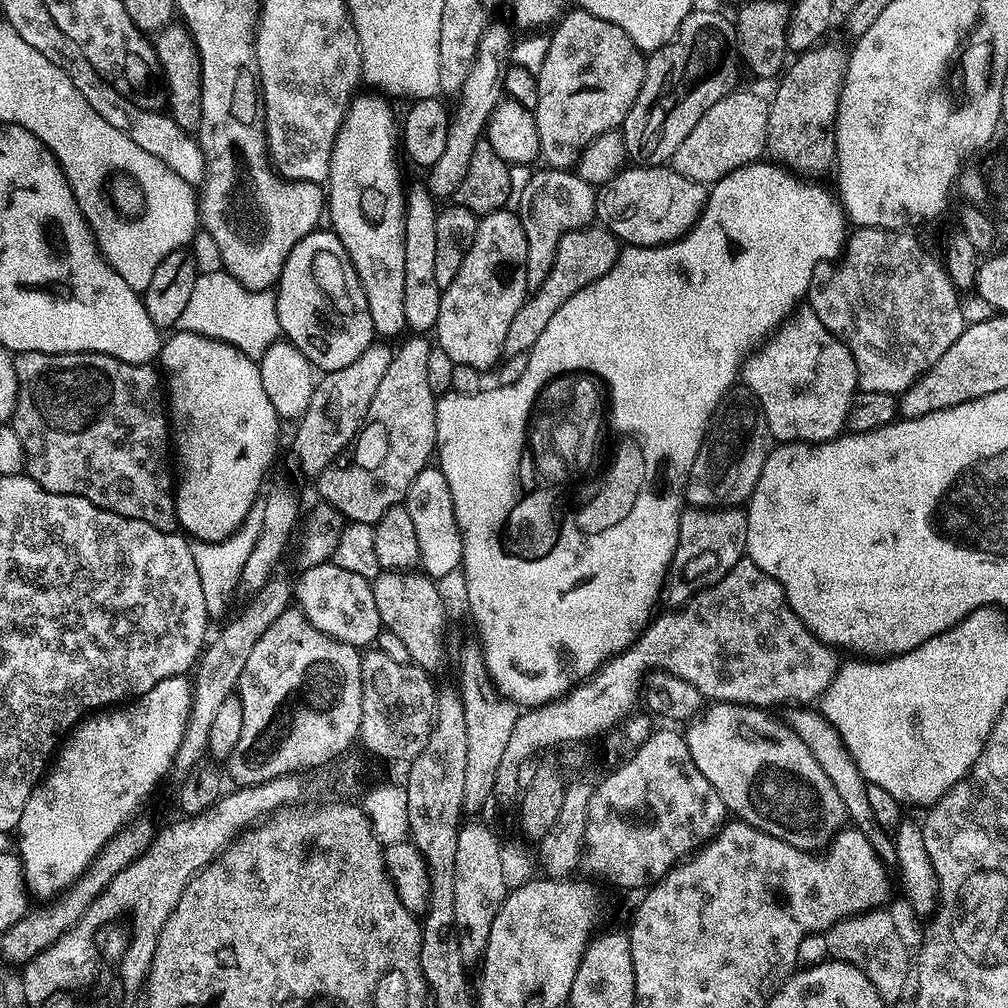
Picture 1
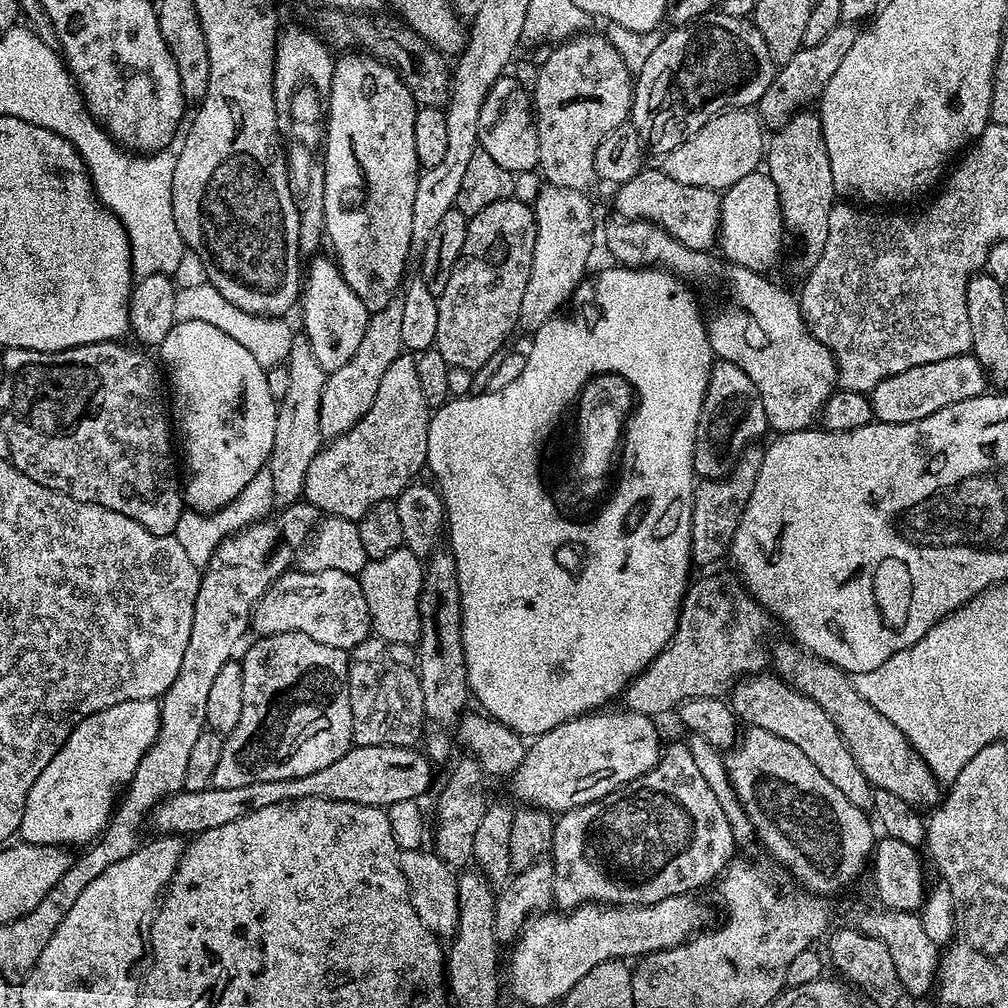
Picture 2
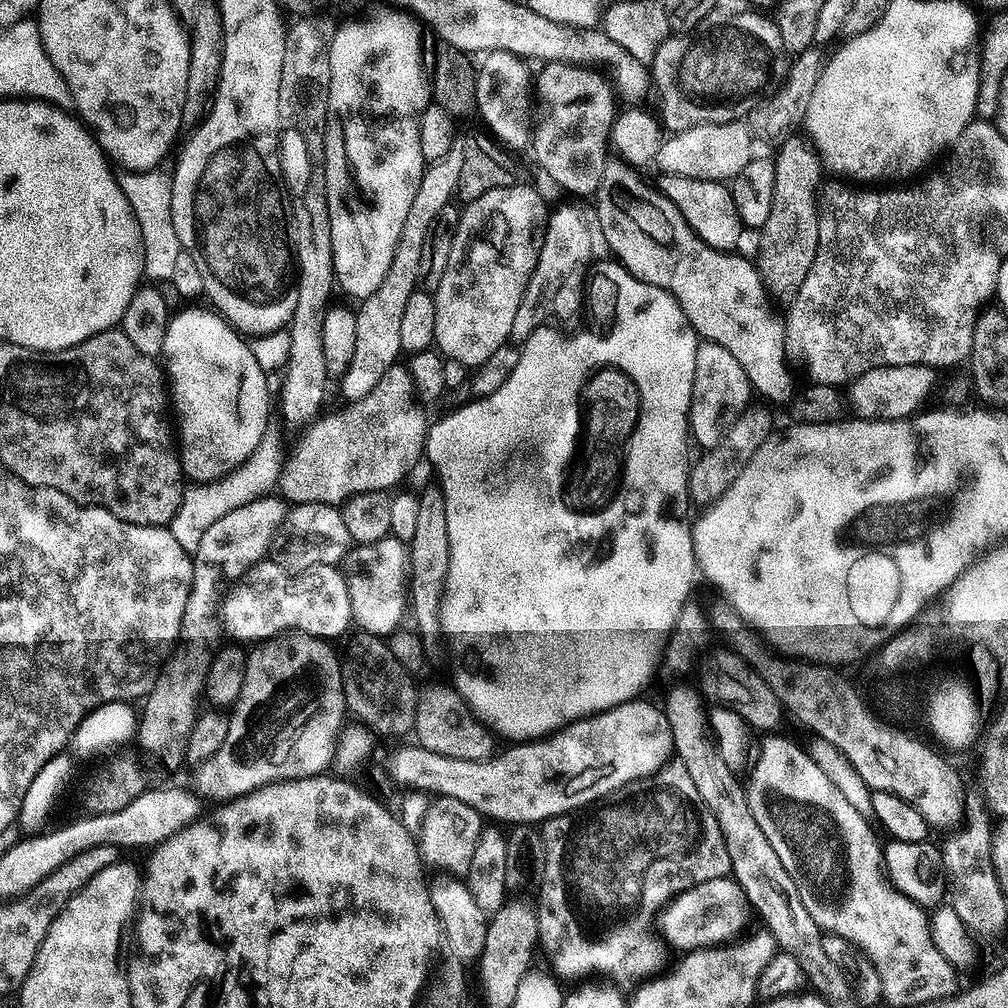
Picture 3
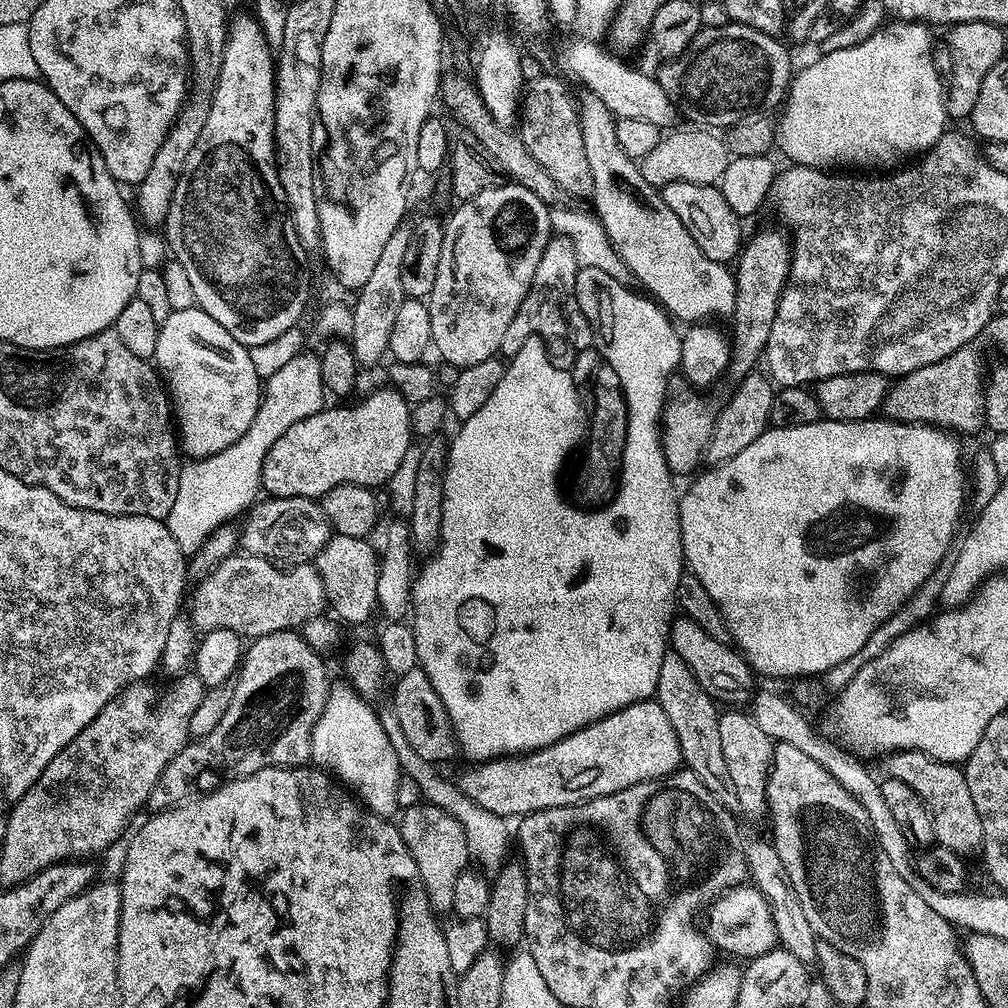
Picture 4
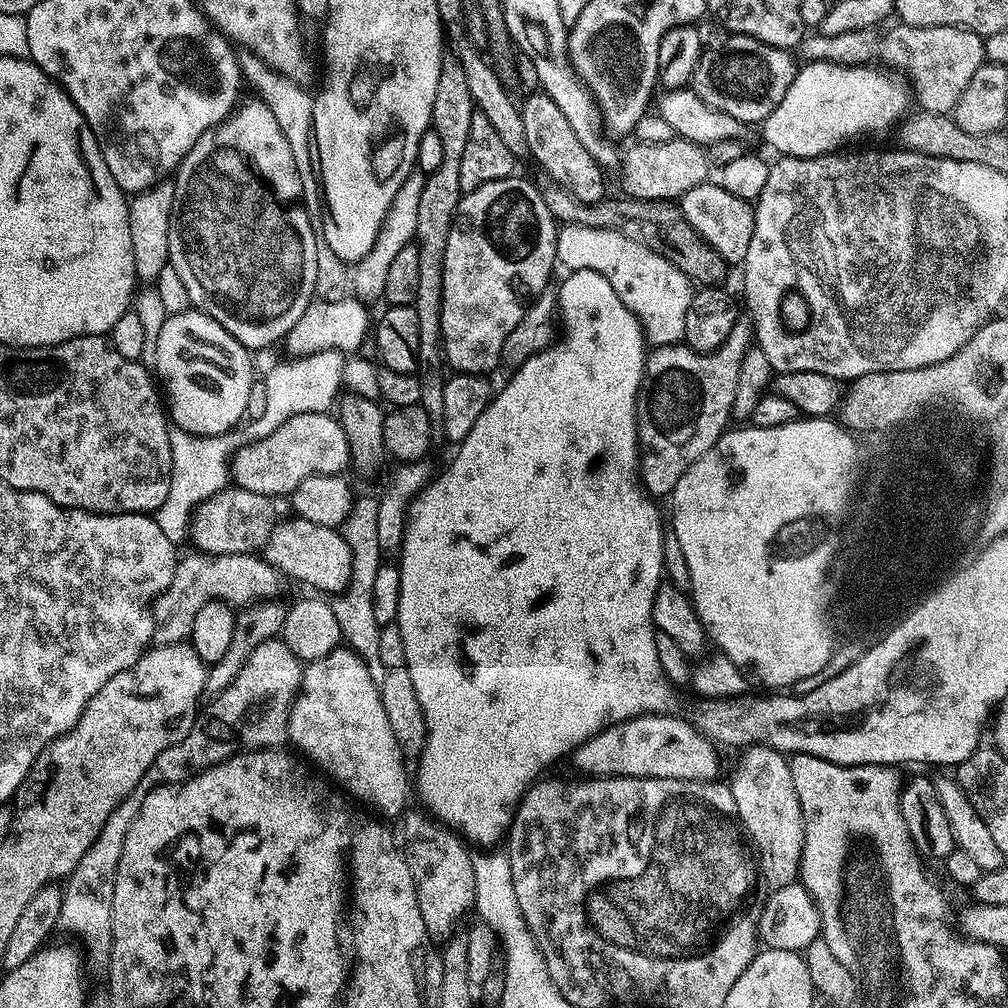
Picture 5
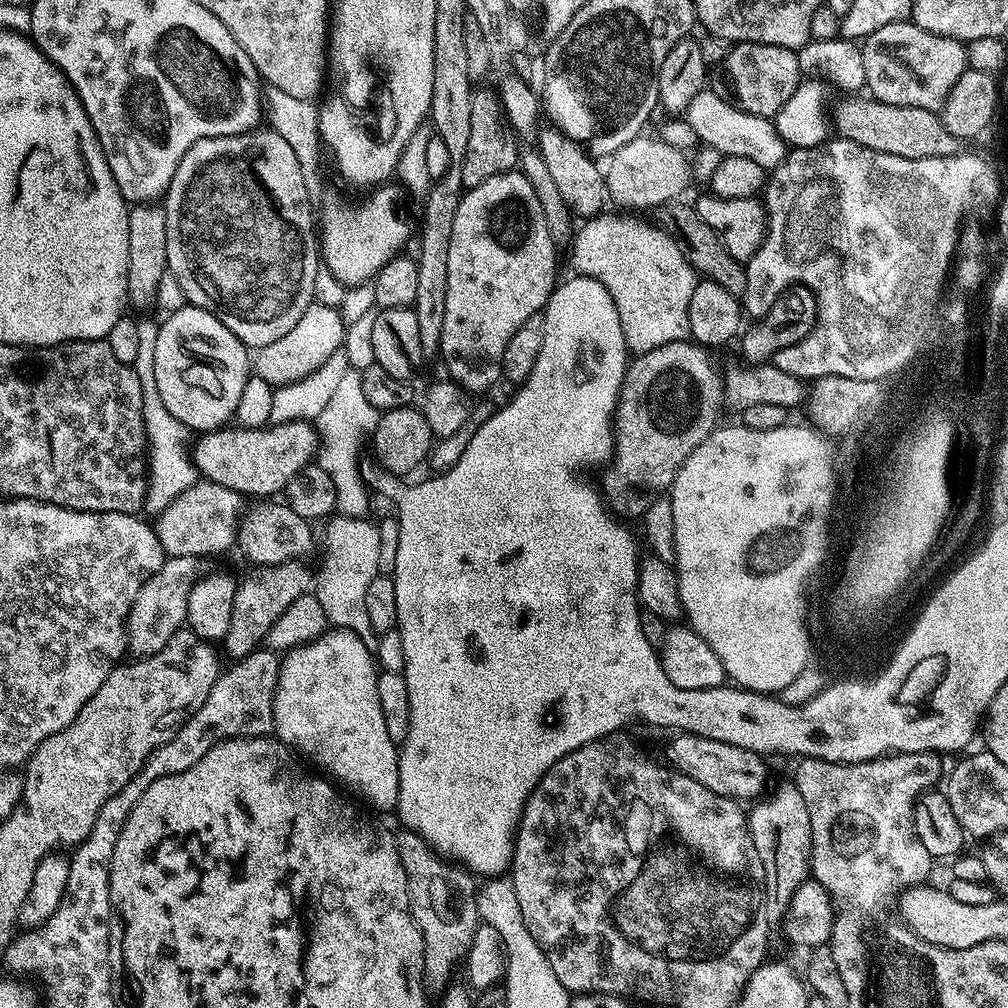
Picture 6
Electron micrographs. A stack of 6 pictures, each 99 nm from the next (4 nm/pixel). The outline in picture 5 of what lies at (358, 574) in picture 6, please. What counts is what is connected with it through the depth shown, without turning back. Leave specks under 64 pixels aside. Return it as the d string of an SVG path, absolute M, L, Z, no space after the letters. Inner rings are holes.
M373 494L373 496L362 497L359 495L353 503L351 514L342 526L344 537L353 552L353 583L331 601L334 614L340 624L343 641L357 656L363 658L370 673L370 680L376 687L384 684L388 673L378 653L382 625L377 622L373 606L374 579L384 556L378 544L379 502L379 497Z

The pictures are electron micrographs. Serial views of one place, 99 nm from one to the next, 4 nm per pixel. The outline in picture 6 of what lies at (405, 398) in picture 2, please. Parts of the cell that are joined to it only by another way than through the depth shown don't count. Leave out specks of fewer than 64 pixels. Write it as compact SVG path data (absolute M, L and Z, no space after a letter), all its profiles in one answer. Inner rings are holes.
M307 420L273 424L267 428L225 426L203 433L199 440L197 446L195 443L194 452L203 479L226 486L248 498L272 498L275 492L283 493L290 478L313 463L318 452L317 429Z

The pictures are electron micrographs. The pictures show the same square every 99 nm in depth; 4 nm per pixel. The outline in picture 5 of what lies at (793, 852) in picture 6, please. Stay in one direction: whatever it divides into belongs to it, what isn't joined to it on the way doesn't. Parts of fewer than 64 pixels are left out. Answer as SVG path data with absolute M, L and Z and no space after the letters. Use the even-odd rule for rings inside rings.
M764 744L745 747L740 753L730 787L744 831L756 850L758 871L764 876L764 883L769 889L790 886L797 883L800 874L804 819L794 790L794 778L790 774L789 757Z

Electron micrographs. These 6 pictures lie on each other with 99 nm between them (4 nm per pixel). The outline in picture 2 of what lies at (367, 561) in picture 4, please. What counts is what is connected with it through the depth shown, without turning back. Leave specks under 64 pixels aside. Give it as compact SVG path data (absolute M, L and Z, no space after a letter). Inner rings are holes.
M401 546L386 558L369 560L358 573L362 594L368 603L372 632L385 644L406 642L415 645L420 639L420 595L424 585L424 564L417 553L407 546Z

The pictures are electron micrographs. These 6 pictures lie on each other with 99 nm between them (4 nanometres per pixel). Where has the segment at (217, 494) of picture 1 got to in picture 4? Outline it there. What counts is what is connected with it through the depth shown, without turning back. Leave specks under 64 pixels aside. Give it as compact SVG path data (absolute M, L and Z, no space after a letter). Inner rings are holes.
M199 306L173 311L166 317L160 325L154 364L171 397L179 447L189 457L218 454L250 430L262 395L262 381L254 370L251 351Z

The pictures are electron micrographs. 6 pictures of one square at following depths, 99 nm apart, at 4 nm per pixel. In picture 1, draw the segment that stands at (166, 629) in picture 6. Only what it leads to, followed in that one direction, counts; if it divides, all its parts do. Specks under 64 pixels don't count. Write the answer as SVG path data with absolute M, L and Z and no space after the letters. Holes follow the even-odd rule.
M334 562L305 568L299 575L300 581L294 584L295 603L319 632L358 649L375 645L382 625L371 580L362 578L362 574L350 574L350 570L342 570L342 566Z

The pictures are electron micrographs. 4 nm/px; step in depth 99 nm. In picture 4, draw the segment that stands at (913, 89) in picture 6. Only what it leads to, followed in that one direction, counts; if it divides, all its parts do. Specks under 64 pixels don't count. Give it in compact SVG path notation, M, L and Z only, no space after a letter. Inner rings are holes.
M966 22L953 24L948 32L948 56L952 59L952 73L946 76L946 95L943 97L947 119L967 121L978 100L978 90L982 88L982 78L1005 55L1004 32L999 24L990 22Z

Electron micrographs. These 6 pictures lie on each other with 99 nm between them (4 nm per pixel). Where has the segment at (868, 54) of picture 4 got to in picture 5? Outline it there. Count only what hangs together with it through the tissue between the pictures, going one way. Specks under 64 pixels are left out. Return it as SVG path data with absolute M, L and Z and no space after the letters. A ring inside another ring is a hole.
M808 62L797 71L794 82L790 82L790 90L786 90L786 98L778 102L778 106L762 122L764 140L780 156L827 156L843 149L847 140L856 140L859 136L872 136L875 132L884 132L905 119L904 111L910 102L910 92L892 76L879 72L873 66L855 64L848 68L844 64L830 62Z

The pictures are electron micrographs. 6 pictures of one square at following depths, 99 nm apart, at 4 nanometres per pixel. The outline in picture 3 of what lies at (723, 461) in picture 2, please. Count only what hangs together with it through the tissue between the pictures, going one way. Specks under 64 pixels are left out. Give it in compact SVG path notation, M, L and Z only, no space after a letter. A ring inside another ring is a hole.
M705 340L697 343L694 354L694 382L692 383L692 407L690 409L690 428L696 432L728 431L732 421L749 405L754 389L748 380L746 370L738 363L738 358L726 350L726 346L718 346Z

